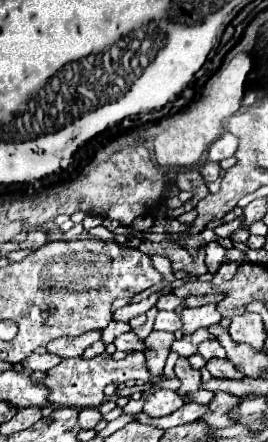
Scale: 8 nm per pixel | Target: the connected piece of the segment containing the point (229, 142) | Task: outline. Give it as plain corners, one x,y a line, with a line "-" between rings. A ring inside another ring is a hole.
224,131
224,133
212,143
212,147
210,147
210,151
208,151
208,157
218,163
218,161
222,161
222,159
226,159
226,157
232,157
234,153
236,153
236,137
232,137
232,133

